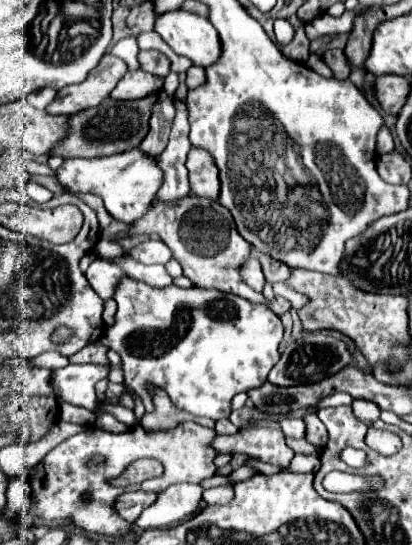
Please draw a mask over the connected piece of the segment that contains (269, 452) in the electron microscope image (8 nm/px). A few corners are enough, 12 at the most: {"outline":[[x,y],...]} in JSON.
{"outline":[[249,426],[217,436],[219,452],[251,452],[287,466],[295,456],[281,430]]}

